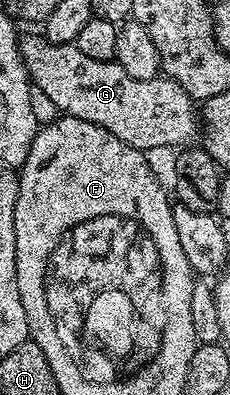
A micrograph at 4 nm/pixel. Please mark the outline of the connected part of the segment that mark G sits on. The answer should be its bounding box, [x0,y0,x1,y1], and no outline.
[20,34,199,153]

